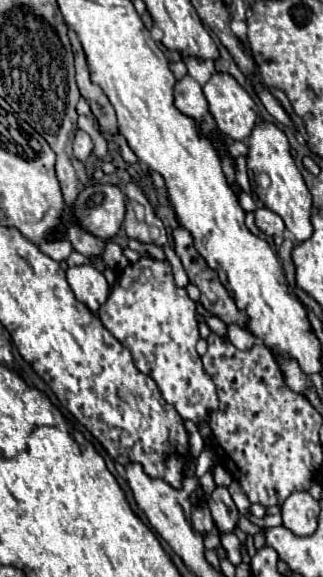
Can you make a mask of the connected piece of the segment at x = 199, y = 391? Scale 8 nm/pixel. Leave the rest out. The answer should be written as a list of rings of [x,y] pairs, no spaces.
[[[141,257],[137,263],[127,265],[121,277],[117,275],[107,303],[99,309],[99,317],[105,329],[131,351],[135,367],[153,377],[163,399],[171,403],[183,419],[199,427],[217,411],[219,399],[215,383],[195,351],[195,343],[199,341],[195,301],[189,299],[183,287],[175,285],[169,261]]]

